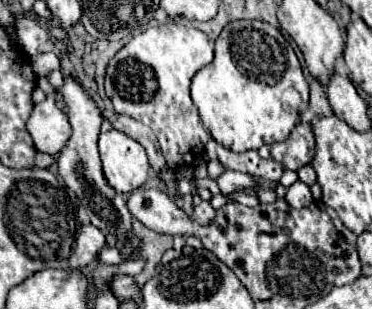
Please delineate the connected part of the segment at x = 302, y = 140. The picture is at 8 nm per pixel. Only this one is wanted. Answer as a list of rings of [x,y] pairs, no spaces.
[[[297,124],[291,136],[283,142],[271,146],[271,156],[275,162],[283,164],[287,170],[299,170],[313,160],[315,140],[309,124]]]

